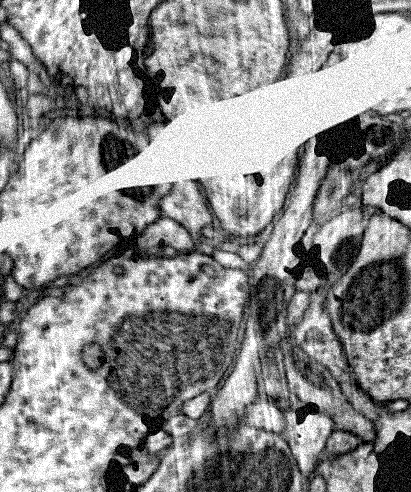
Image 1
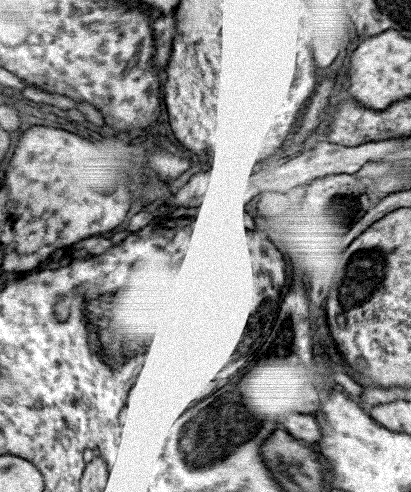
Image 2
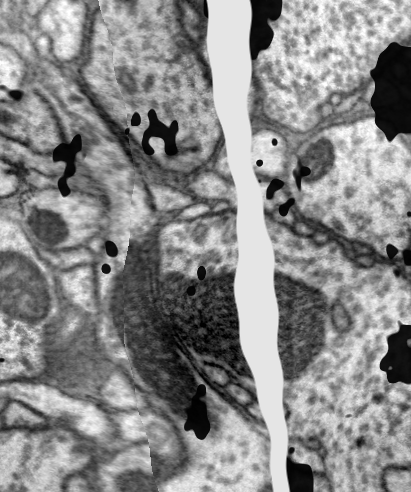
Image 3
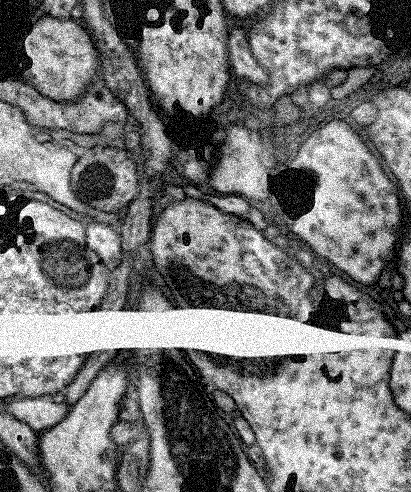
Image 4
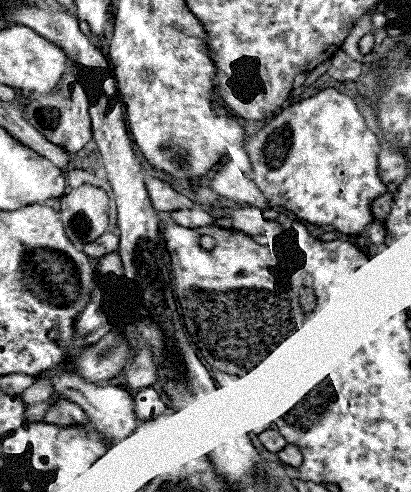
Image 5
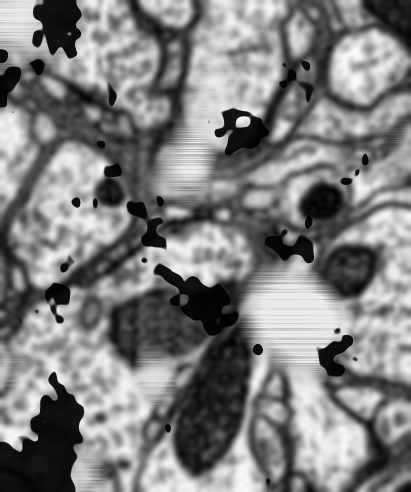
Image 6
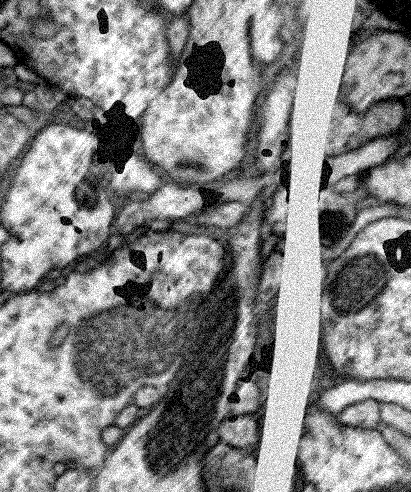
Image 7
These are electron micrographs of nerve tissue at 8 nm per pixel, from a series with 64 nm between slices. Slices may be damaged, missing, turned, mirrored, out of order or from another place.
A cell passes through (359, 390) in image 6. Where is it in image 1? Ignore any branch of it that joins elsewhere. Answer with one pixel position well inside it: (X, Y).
(339, 441)

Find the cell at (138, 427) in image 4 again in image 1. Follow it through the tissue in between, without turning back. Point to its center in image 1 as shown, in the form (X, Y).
(269, 416)

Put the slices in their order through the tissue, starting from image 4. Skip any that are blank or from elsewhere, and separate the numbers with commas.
4, 6, 2, 7, 3, 5, 1

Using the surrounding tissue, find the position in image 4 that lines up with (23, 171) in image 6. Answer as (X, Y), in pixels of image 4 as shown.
(391, 147)

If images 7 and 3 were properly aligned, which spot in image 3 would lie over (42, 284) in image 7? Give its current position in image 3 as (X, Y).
(365, 256)

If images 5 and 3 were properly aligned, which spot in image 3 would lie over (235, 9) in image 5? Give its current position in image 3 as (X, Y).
(281, 25)

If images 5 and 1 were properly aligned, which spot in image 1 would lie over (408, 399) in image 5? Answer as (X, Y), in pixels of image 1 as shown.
(19, 412)

